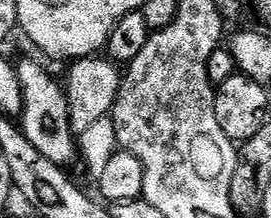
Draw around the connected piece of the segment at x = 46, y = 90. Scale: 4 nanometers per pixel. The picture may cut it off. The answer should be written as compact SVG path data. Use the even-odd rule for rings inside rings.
M35 60L18 61L17 76L23 90L23 108L19 119L20 129L27 140L39 148L51 164L69 168L73 161L78 161L79 149L77 136L73 133L72 118L69 110L68 93L60 84Z

